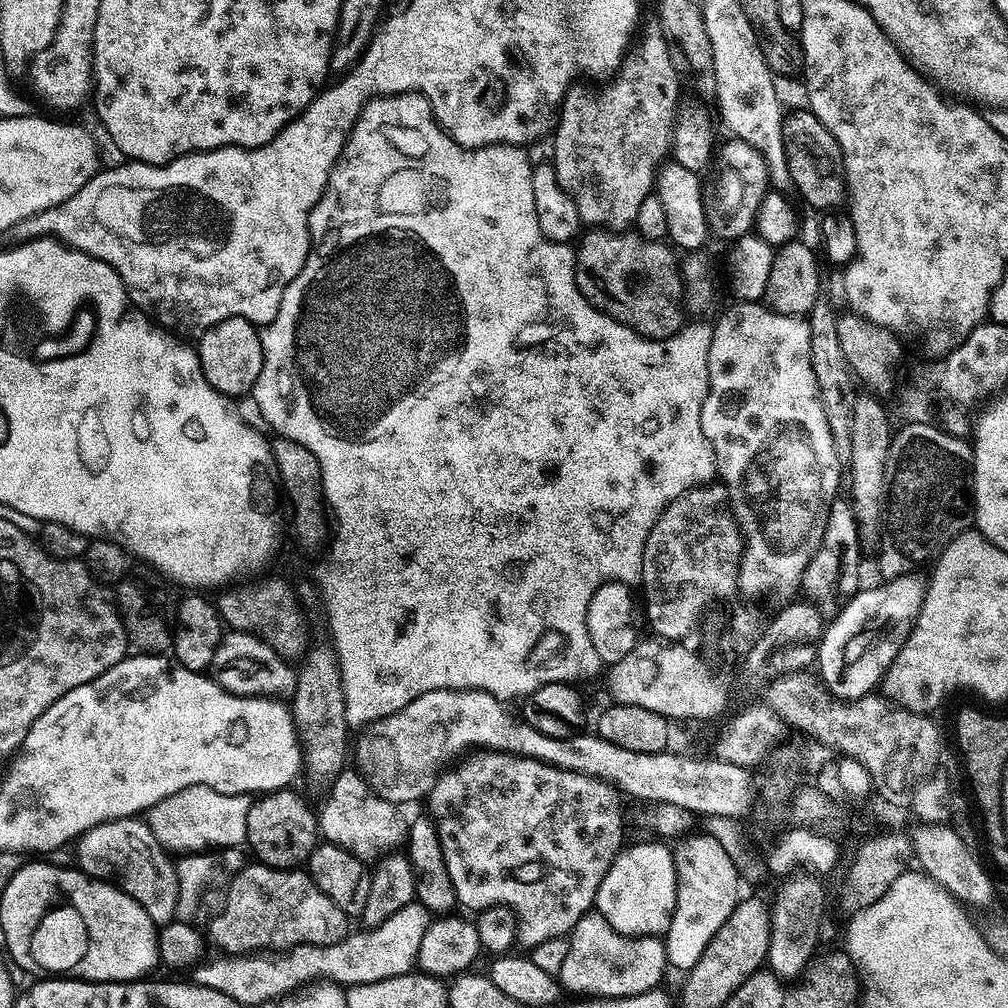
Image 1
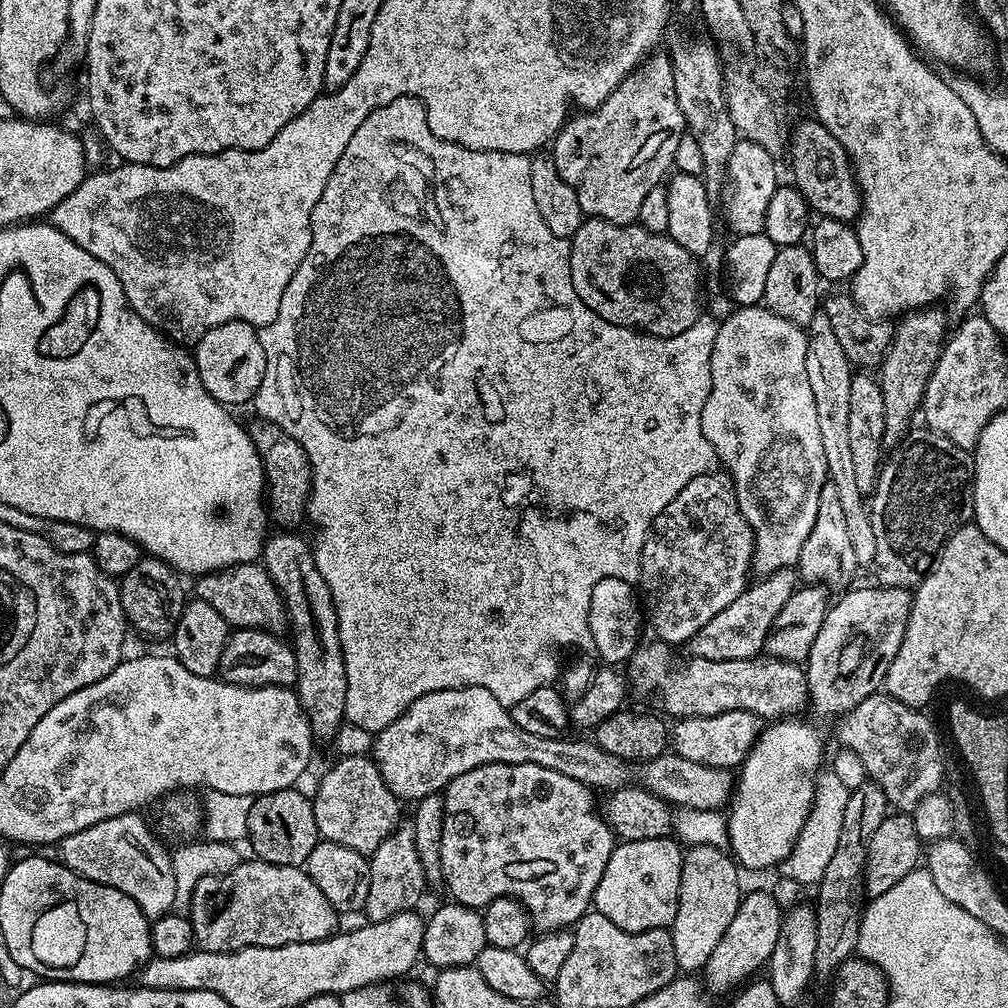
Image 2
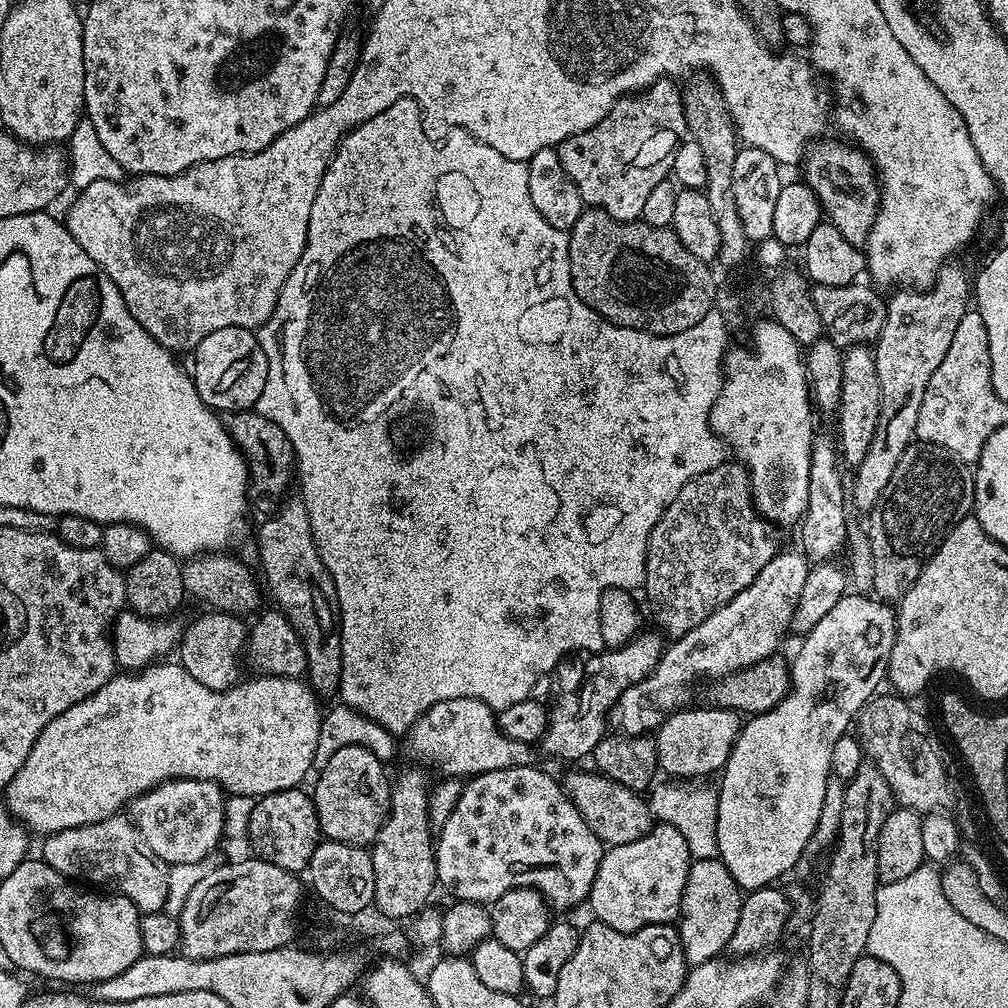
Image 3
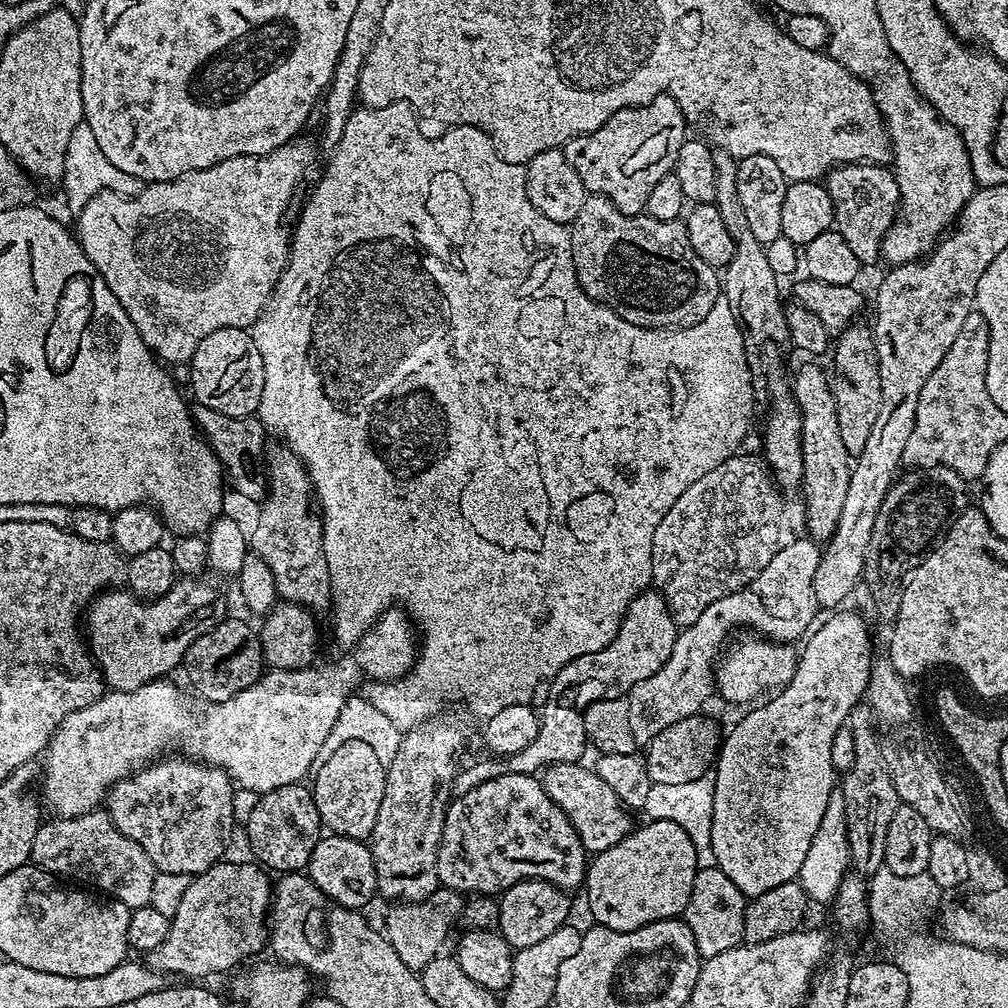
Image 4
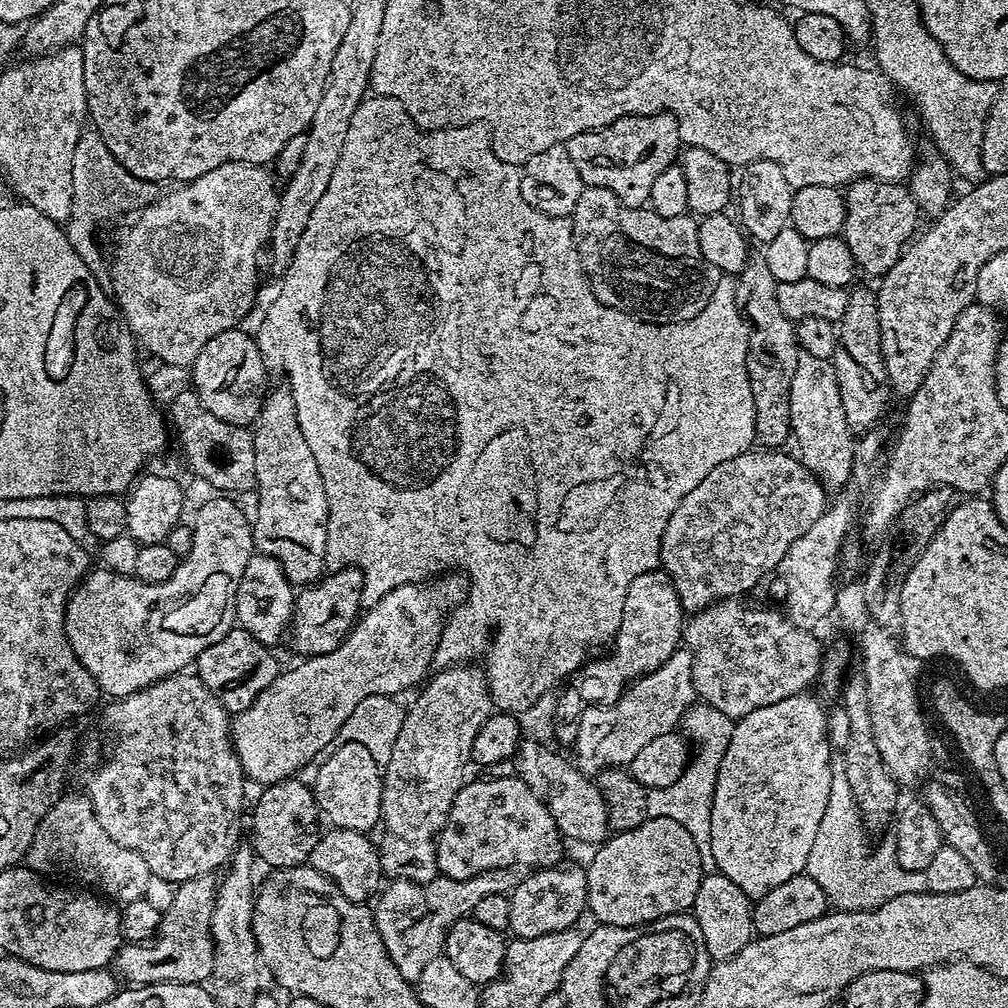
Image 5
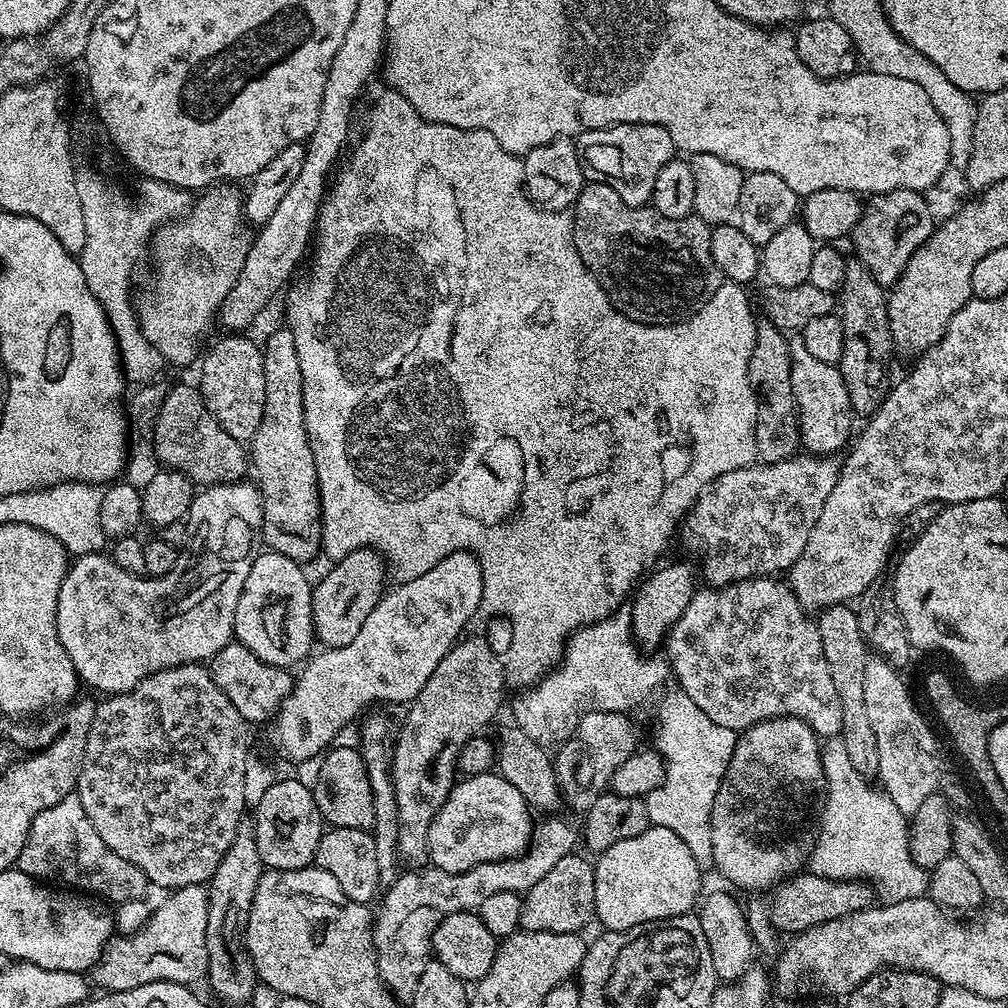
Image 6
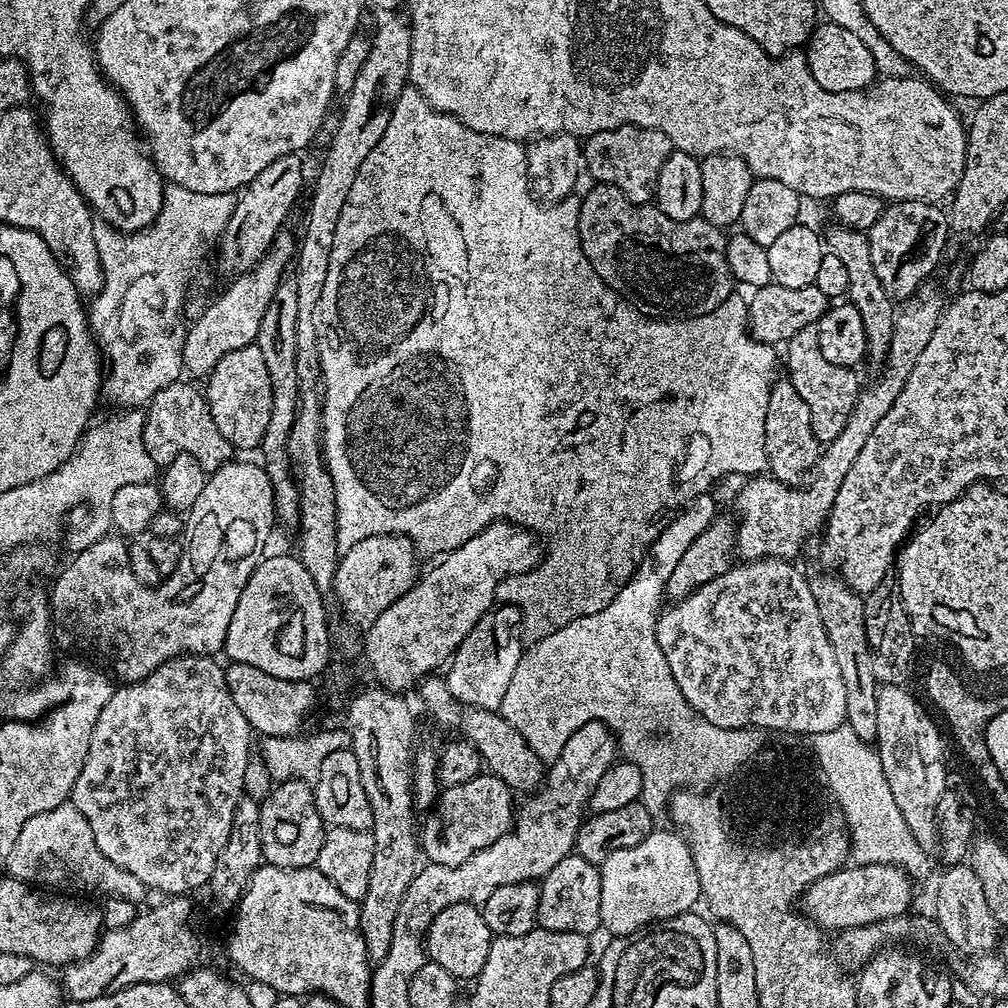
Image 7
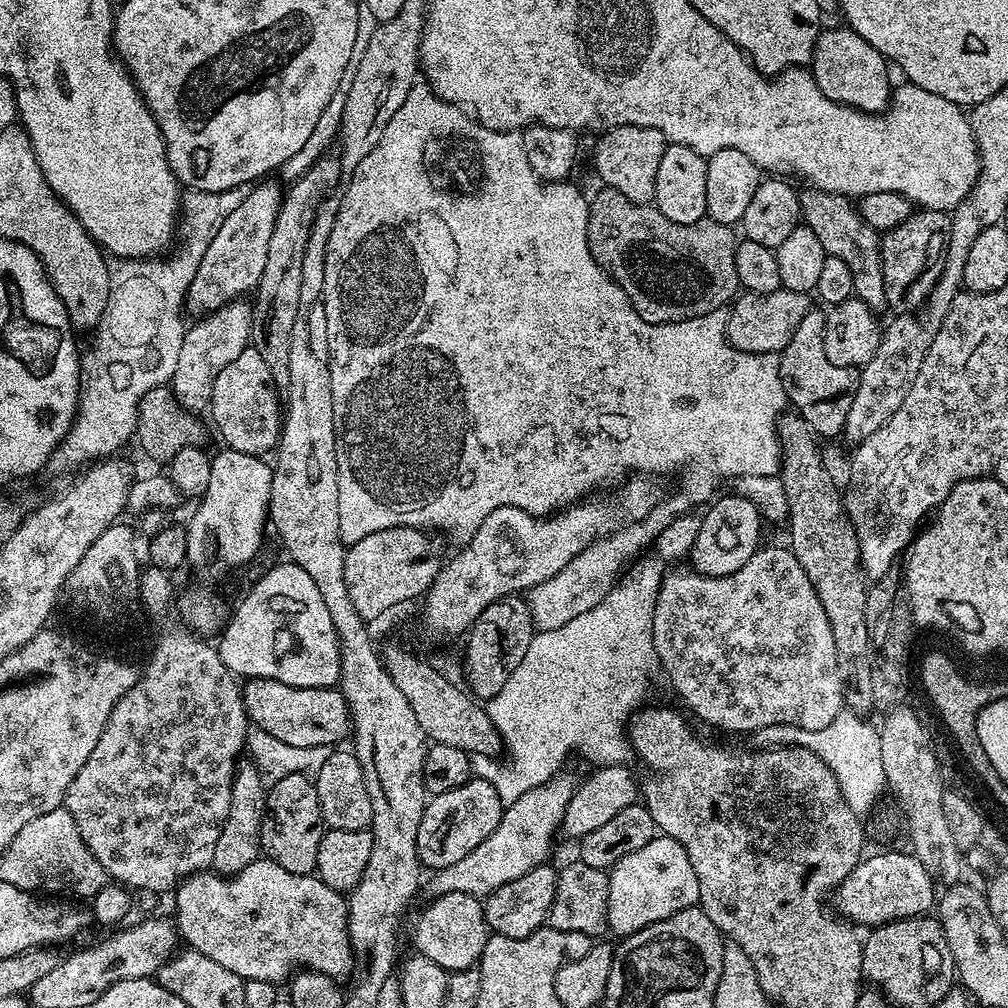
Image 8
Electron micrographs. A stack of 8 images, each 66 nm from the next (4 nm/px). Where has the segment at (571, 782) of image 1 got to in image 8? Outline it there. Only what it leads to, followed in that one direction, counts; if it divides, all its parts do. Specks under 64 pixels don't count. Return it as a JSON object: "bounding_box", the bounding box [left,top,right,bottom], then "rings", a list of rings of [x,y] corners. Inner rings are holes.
{"bounding_box":[418,778,505,870],"rings":[[[479,778],[470,779],[454,790],[446,790],[446,794],[431,797],[424,806],[422,826],[418,826],[421,865],[428,870],[439,870],[466,858],[474,846],[494,834],[505,807],[504,801],[498,798],[498,790]]]}

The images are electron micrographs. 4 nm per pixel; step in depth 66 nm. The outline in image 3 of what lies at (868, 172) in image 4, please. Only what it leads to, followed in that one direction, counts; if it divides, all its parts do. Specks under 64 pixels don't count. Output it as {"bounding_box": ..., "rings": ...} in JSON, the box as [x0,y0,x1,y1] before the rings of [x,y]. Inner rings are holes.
{"bounding_box":[802,142,880,246],"rings":[[[813,142],[809,144],[807,152],[804,153],[802,161],[803,183],[814,190],[814,194],[820,203],[820,211],[826,217],[827,223],[833,224],[837,230],[845,236],[846,240],[857,246],[868,243],[868,235],[874,226],[874,218],[880,209],[880,181],[876,167],[872,161],[864,155],[859,147],[847,148],[844,144],[820,144],[824,142]]]}

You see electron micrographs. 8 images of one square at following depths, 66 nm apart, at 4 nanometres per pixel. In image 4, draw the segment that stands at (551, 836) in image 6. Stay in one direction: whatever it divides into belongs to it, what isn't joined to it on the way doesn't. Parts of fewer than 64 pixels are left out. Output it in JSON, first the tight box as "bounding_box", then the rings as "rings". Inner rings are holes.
{"bounding_box":[382,886,465,970],"rings":[[[443,886],[437,888],[430,898],[419,900],[417,904],[396,902],[391,905],[388,917],[382,923],[382,931],[387,936],[390,946],[398,953],[398,958],[406,962],[413,970],[423,970],[429,962],[441,951],[448,931],[460,918],[460,911],[464,909],[465,897],[451,888]]]}

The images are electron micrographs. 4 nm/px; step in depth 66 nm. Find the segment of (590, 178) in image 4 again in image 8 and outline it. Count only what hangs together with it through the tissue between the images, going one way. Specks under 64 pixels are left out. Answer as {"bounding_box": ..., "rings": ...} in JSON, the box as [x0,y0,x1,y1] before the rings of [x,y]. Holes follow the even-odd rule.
{"bounding_box":[596,126,669,204],"rings":[[[617,126],[608,129],[597,140],[600,140],[596,144],[596,172],[601,180],[599,183],[626,194],[632,204],[652,204],[656,198],[654,178],[658,178],[658,165],[662,163],[662,154],[669,145],[664,135],[650,126]]]}

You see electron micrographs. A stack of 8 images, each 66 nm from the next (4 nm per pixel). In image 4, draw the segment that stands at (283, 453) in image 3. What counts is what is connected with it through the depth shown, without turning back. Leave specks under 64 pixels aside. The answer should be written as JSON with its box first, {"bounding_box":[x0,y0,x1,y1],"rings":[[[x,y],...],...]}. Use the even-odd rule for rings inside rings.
{"bounding_box":[194,404,269,501],"rings":[[[201,404],[195,405],[194,419],[200,435],[212,447],[212,453],[219,458],[220,467],[231,491],[233,488],[238,495],[245,496],[248,500],[263,501],[266,495],[266,476],[262,471],[262,457],[269,447],[269,433],[259,419],[255,415],[227,416],[226,414],[218,414],[218,410],[210,410]]]}

